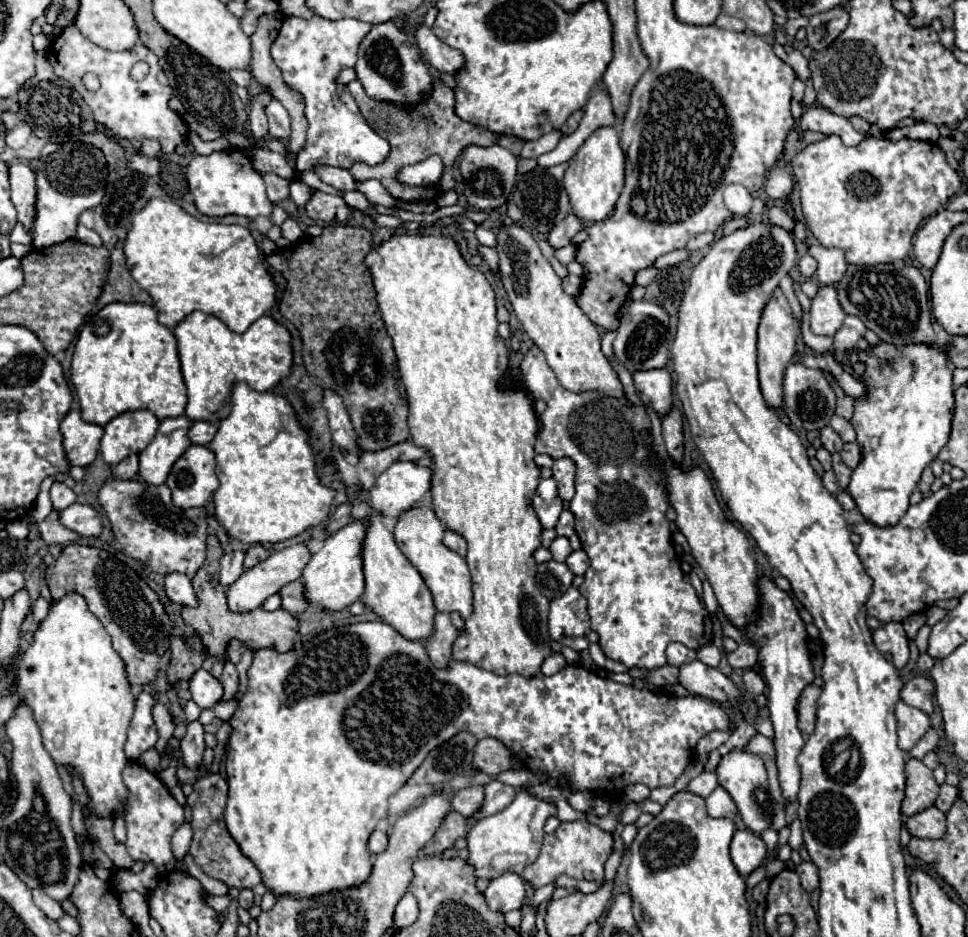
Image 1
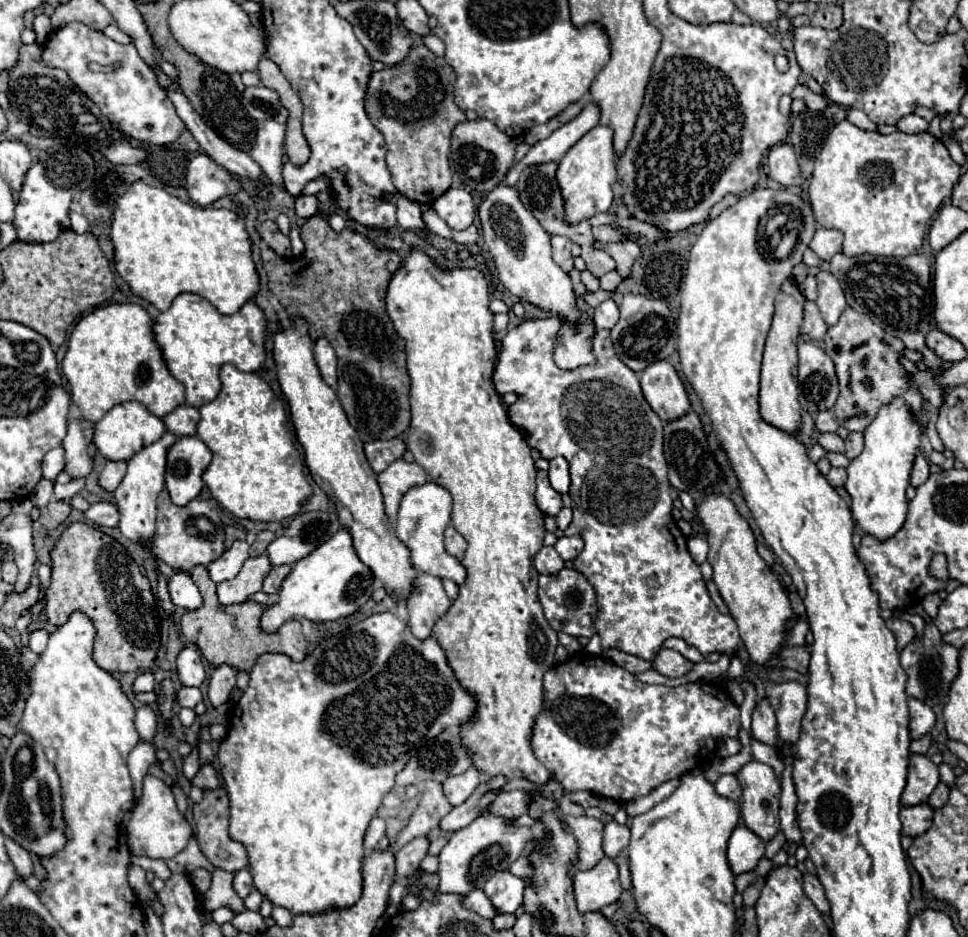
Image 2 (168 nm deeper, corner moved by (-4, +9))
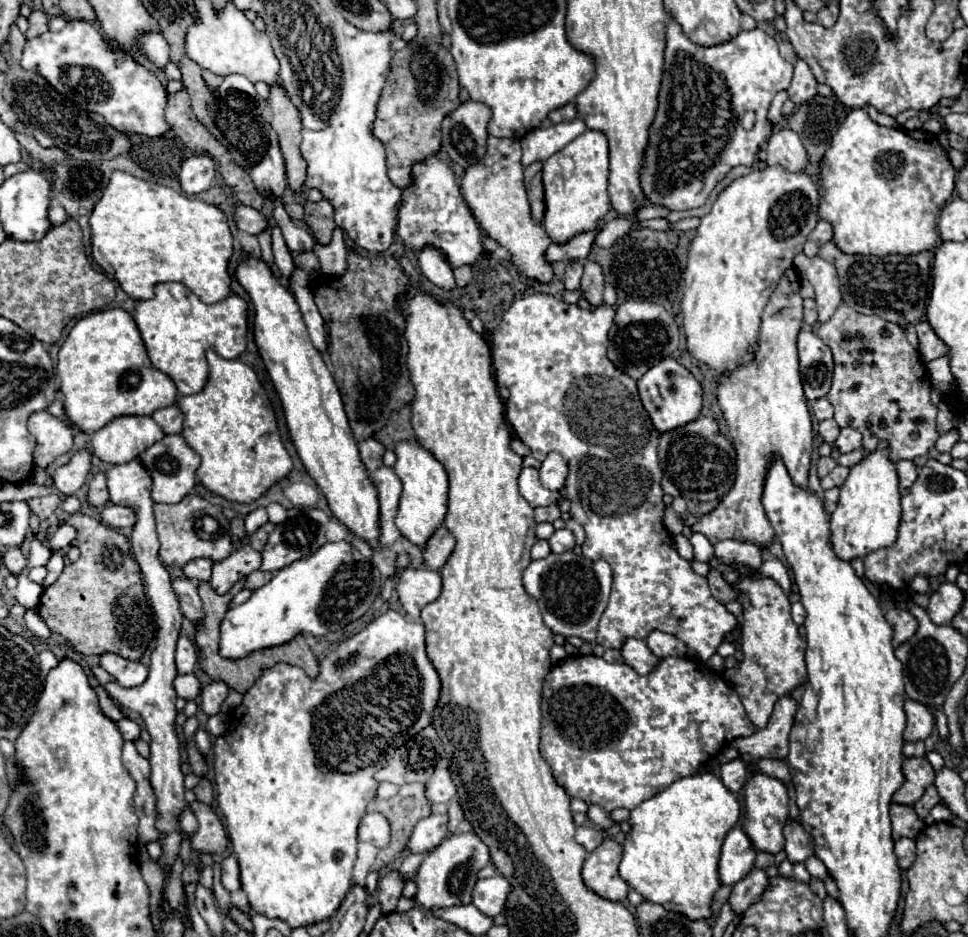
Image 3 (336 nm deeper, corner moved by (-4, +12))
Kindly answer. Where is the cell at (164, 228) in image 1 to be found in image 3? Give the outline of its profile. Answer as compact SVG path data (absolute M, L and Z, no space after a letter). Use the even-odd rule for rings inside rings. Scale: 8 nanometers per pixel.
M112 172L110 176L110 182L106 184L100 200L96 202L96 208L92 210L90 214L90 232L92 232L92 260L110 276L114 276L114 280L120 284L120 288L134 300L146 300L146 298L152 298L154 296L154 284L158 282L182 282L188 290L192 290L202 302L206 304L214 304L214 302L220 302L224 300L228 294L230 294L230 274L228 274L228 258L232 254L232 234L230 234L230 228L228 228L228 222L226 222L226 216L212 204L206 204L198 198L188 198L184 194L178 194L174 192L172 188L166 188L166 186L158 186L158 184L148 184L140 178L134 178L126 172Z

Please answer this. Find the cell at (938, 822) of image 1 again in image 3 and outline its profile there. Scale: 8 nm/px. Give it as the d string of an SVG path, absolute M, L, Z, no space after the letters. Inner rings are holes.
M890 804L890 820L892 820L892 838L898 840L902 836L916 838L924 830L924 822L916 816L910 806L904 804Z

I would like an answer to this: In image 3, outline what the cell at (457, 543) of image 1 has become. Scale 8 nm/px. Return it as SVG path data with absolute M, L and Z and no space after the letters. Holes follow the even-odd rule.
M444 526L436 528L436 532L428 538L428 544L424 544L424 548L422 548L424 568L440 570L446 564L448 556L452 554L452 548L454 548L452 534Z

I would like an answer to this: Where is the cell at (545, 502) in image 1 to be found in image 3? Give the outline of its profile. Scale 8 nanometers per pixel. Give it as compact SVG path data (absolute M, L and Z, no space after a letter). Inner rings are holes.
M522 468L520 472L520 494L528 500L530 506L550 506L550 504L558 504L560 500L560 492L552 492L552 490L546 490L542 484L540 484L540 478L538 478L538 470L536 468Z

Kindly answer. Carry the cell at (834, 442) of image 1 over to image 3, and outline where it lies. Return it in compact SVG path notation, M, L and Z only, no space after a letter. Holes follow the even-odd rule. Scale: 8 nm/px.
M826 398L816 400L812 404L812 412L814 412L816 420L826 420L826 418L832 418L834 416L834 408L832 408L832 404Z

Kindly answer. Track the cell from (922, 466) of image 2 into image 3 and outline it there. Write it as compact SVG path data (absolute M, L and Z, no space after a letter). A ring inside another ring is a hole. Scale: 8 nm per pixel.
M902 460L902 462L896 464L896 470L898 470L898 486L900 486L900 490L910 488L910 486L914 484L916 476L918 476L914 462L910 462L910 460Z

